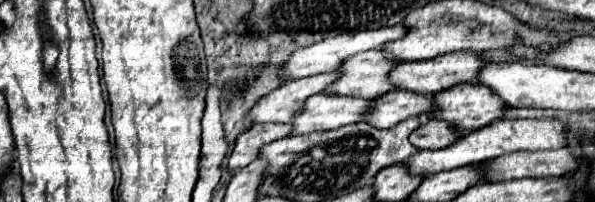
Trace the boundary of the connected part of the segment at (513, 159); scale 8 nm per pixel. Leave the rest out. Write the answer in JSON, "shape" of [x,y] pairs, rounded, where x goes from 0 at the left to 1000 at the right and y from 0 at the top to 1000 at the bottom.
{"shape":[[[955,738],[897,748],[897,757],[867,748],[867,757],[840,767],[817,807],[803,807],[803,837],[807,837],[813,896],[857,896],[857,886],[877,886],[877,876],[941,876],[958,847],[968,847],[968,777]]]}

